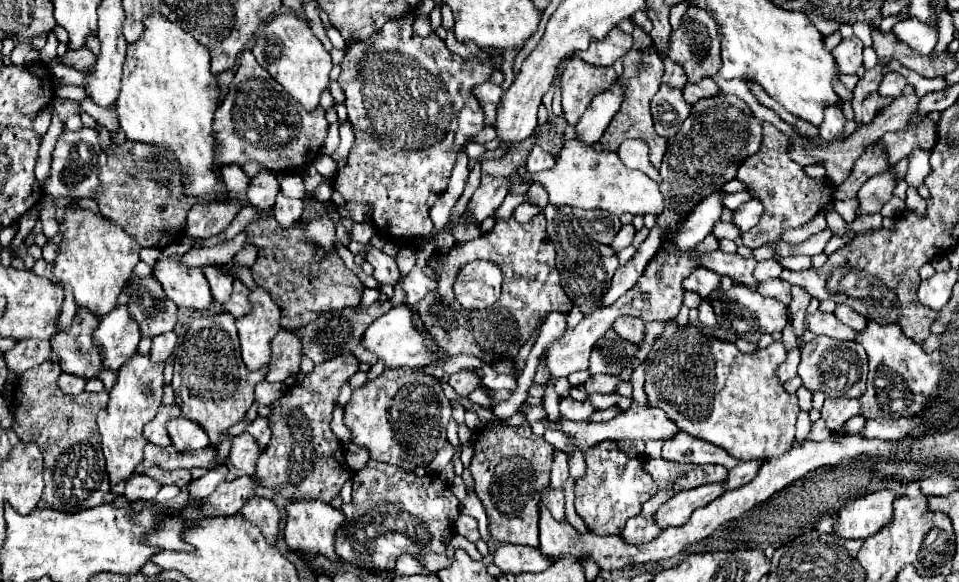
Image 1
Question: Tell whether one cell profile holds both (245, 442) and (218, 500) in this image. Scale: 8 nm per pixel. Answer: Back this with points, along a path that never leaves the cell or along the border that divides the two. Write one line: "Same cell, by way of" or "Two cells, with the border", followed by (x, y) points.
Two cells, with the border (226, 480), (232, 481), (236, 480), (236, 478), (252, 476)

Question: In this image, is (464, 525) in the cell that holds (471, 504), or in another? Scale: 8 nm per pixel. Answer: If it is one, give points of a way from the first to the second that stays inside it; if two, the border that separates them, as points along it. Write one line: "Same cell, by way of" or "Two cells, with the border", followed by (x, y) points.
Two cells, with the border (461, 513), (470, 515), (472, 516), (472, 518), (476, 519), (481, 539)

